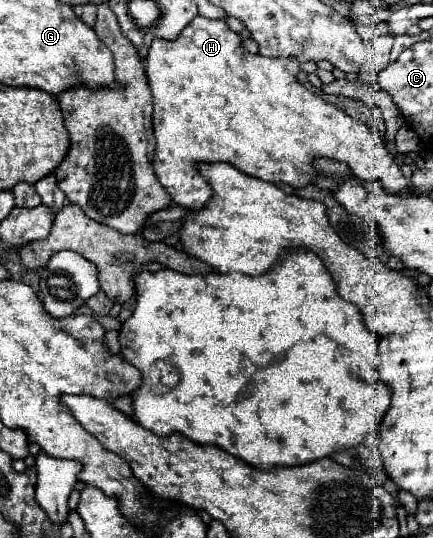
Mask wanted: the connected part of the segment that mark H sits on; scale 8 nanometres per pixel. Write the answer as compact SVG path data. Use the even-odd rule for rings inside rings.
M197 16L177 40L153 40L147 56L147 78L155 108L153 128L157 138L153 166L173 204L187 210L201 210L211 200L213 192L199 174L199 164L203 162L229 162L253 178L305 188L319 176L313 162L317 158L327 158L345 164L359 180L377 182L383 188L409 188L409 182L403 178L395 158L387 152L379 132L311 94L295 80L297 72L299 62L293 58L265 58L261 54L247 54L241 46L241 36L229 30L223 20Z

